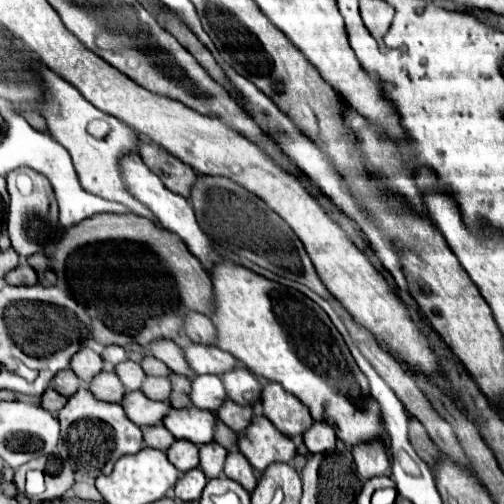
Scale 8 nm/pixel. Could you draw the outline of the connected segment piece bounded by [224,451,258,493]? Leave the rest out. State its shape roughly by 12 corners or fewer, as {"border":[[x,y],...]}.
{"border":[[240,451],[226,457],[224,475],[254,491],[258,477]]}

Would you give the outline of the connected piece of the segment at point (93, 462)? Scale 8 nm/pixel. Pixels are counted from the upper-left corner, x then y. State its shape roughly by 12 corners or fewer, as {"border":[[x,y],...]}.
{"border":[[86,387],[58,413],[72,467],[92,479],[142,449],[118,403]]}

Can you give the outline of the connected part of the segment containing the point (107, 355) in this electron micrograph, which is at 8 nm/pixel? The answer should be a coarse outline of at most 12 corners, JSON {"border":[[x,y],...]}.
{"border":[[118,345],[104,349],[102,359],[108,365],[126,361],[126,351]]}

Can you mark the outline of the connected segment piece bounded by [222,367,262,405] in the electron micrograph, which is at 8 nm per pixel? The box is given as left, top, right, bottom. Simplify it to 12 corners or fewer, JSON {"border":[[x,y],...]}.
{"border":[[238,367],[222,375],[228,397],[246,403],[244,391],[260,391],[260,381]]}

